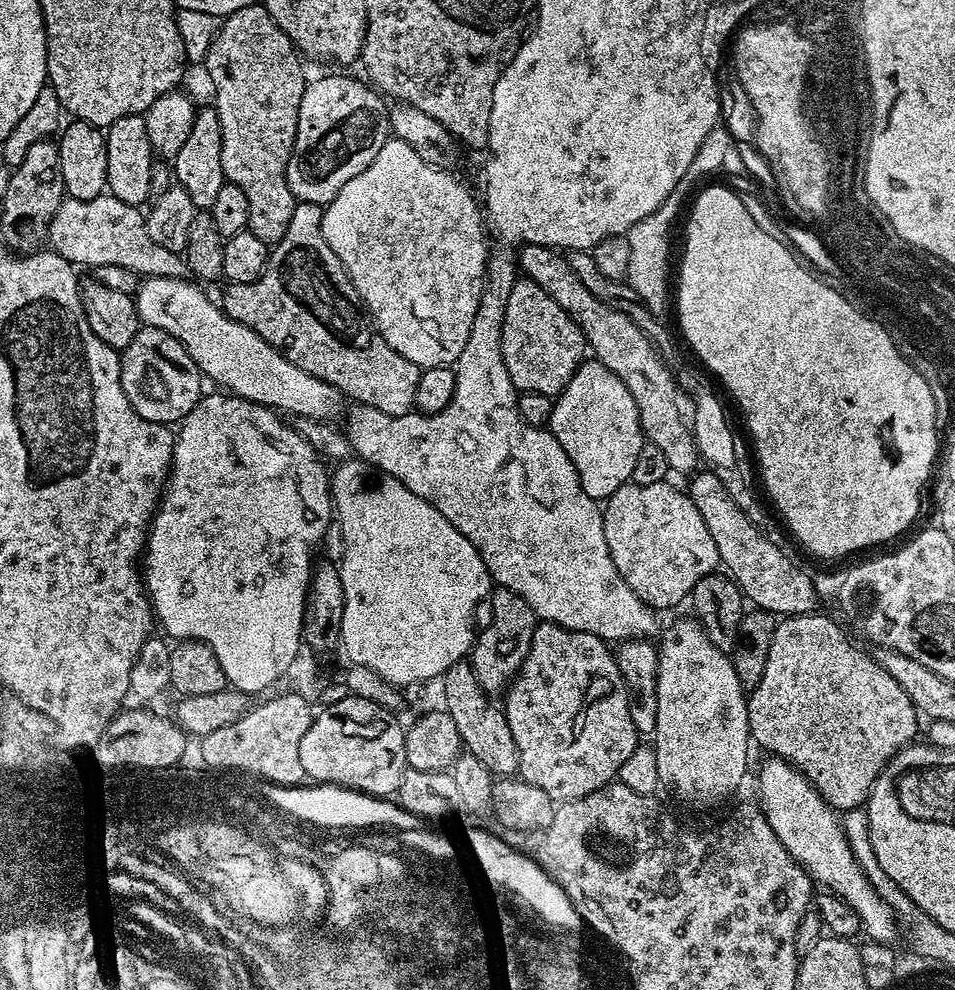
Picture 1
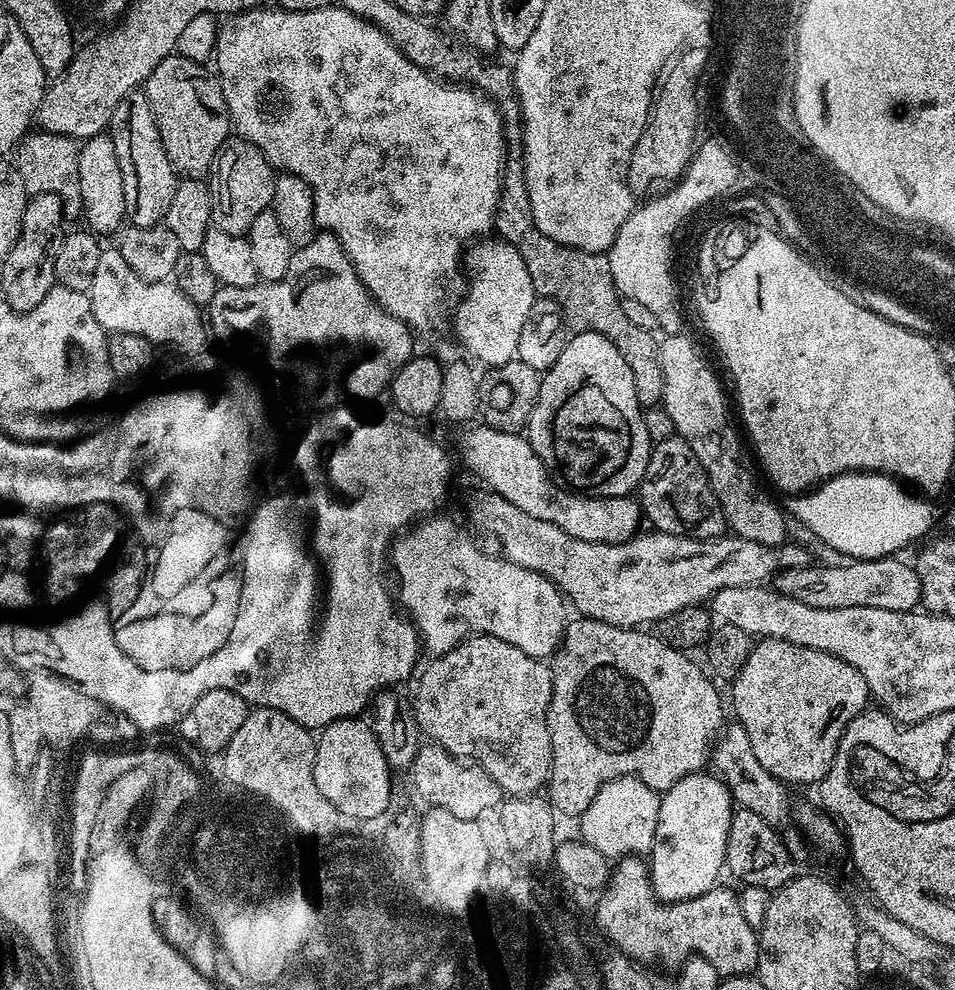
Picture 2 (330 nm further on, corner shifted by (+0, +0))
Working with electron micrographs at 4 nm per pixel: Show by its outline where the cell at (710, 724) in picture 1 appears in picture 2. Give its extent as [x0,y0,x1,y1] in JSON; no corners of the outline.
[650,774,734,904]

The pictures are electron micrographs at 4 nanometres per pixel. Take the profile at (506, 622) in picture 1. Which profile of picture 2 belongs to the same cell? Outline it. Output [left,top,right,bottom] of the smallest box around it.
[414,636,552,797]

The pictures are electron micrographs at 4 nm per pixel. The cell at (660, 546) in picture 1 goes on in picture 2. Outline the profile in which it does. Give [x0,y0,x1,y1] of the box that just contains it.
[774,558,921,612]

